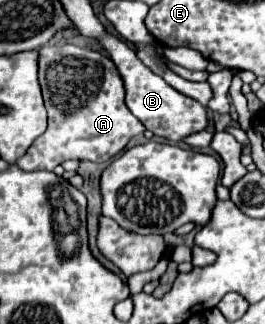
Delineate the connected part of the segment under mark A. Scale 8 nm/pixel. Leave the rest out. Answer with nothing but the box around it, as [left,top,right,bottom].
[17,44,145,171]

